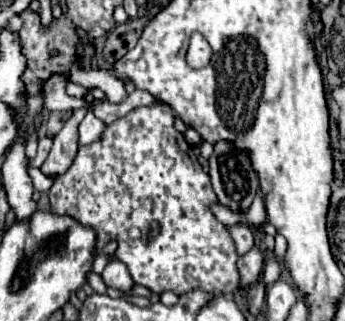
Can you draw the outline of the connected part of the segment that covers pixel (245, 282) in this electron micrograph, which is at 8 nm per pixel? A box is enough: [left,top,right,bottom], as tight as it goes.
[238,246,264,290]

